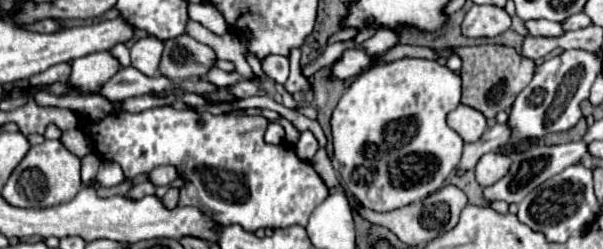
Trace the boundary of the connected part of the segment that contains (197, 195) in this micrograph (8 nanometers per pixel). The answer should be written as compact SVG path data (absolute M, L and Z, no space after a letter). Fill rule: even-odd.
M30 98L24 106L16 110L16 124L24 136L30 134L44 134L44 128L48 124L56 124L62 132L70 128L82 128L94 148L96 156L102 160L116 162L126 178L134 178L138 174L144 174L156 166L174 164L178 168L178 174L186 178L186 184L180 190L180 206L198 206L206 216L216 220L218 224L238 224L248 232L256 232L260 228L286 228L286 226L306 226L308 216L314 212L316 206L324 202L328 196L328 188L314 170L310 162L304 162L296 156L296 150L292 144L266 144L264 142L264 116L214 116L210 112L190 112L190 110L178 110L172 106L162 108L150 108L142 112L126 112L118 110L102 118L100 122L92 122L86 116L80 116L78 112L70 108L56 108L56 106L40 106ZM198 118L204 120L204 124L198 124ZM226 120L244 120L242 126L228 126Z

